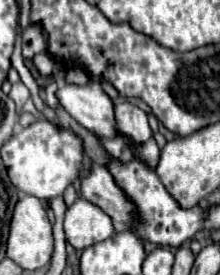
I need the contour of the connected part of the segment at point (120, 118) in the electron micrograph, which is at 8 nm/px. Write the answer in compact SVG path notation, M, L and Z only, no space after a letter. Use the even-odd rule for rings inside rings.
M132 103L114 105L114 117L116 117L118 131L132 137L134 143L144 143L152 137L146 113L142 109L138 109L136 105L132 105Z

